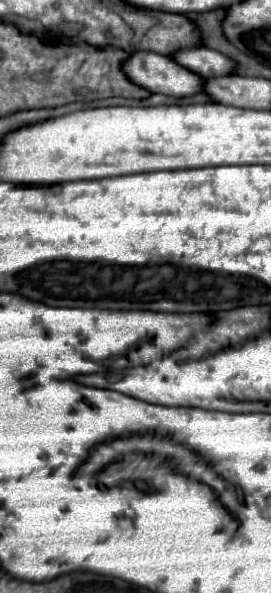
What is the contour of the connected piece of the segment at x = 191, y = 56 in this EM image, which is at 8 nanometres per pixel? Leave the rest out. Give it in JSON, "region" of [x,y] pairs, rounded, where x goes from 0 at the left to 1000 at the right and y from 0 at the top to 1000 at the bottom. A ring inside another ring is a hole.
{"region":[[[712,79],[712,83],[646,86],[646,93],[631,93],[631,99],[653,103],[668,113],[712,120],[734,130],[838,126],[867,113],[867,106],[845,96],[815,93],[808,86],[764,83],[764,79]]]}

